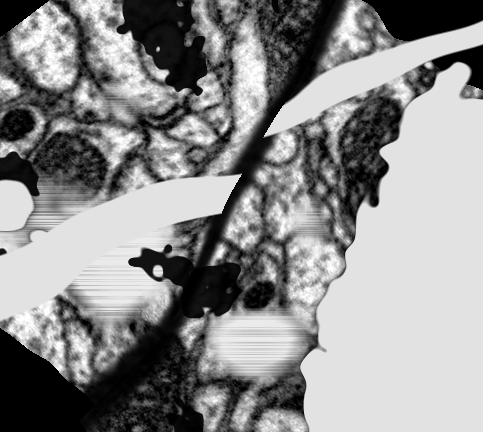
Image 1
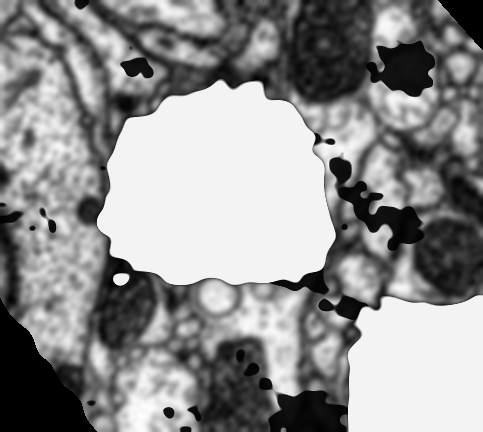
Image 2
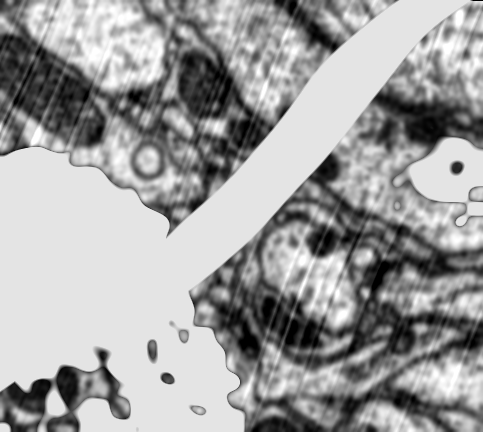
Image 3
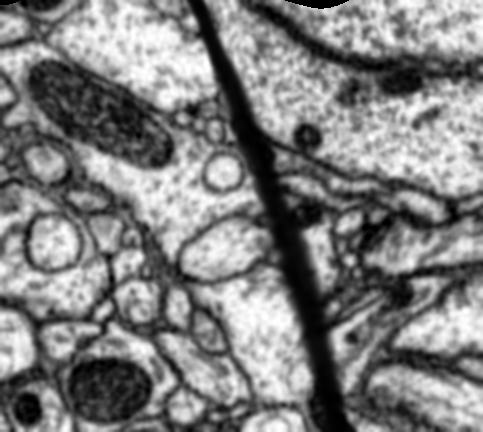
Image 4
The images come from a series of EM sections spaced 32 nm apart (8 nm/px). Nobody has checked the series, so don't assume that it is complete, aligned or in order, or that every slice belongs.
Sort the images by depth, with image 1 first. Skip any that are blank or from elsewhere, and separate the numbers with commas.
1, 2, 4, 3

